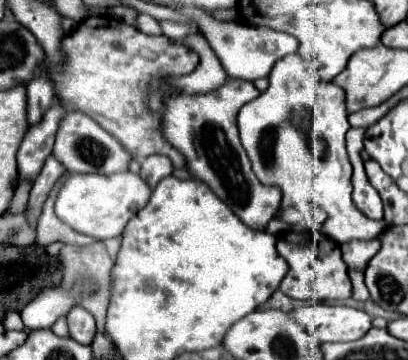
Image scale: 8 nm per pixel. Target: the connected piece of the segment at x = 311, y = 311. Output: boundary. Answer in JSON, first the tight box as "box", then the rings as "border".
{"box":[292,303,372,341],"border":[[[314,303],[294,309],[292,317],[320,341],[356,341],[372,327],[372,317],[366,311],[344,305]]]}

